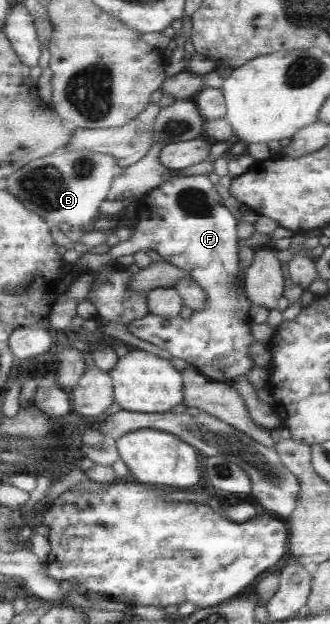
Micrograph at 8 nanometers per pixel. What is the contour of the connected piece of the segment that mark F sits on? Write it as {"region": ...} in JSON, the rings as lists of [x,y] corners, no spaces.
{"region":[[[208,175],[174,176],[160,183],[154,190],[138,199],[133,207],[133,218],[136,224],[132,226],[132,236],[128,240],[120,241],[111,247],[108,253],[93,254],[86,253],[80,255],[73,278],[80,274],[92,274],[96,276],[106,263],[117,261],[121,256],[136,254],[136,252],[151,253],[156,259],[177,266],[180,270],[189,273],[191,279],[201,286],[206,293],[206,306],[199,311],[193,312],[189,319],[174,317],[165,319],[148,313],[142,318],[137,318],[128,323],[128,330],[138,336],[140,340],[146,340],[174,358],[184,360],[188,365],[193,366],[208,380],[230,384],[239,376],[248,374],[255,365],[248,355],[248,349],[255,341],[251,333],[251,326],[254,322],[249,317],[250,302],[246,298],[245,290],[241,285],[241,278],[237,277],[241,273],[239,263],[239,238],[236,235],[238,221],[230,213],[230,210],[223,204],[223,199],[218,195],[216,187],[208,179]]]}

